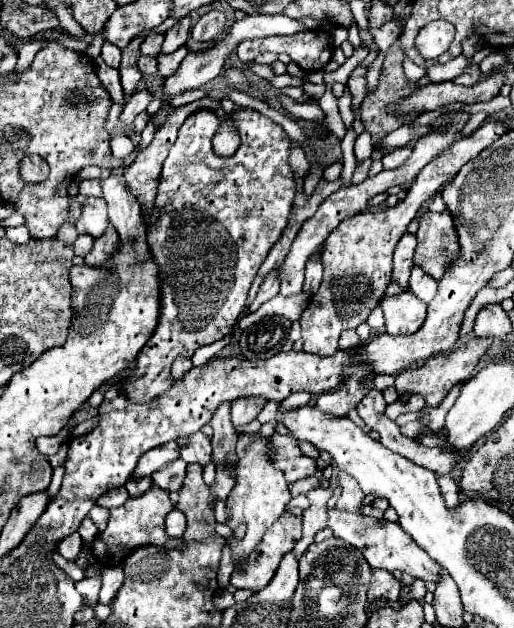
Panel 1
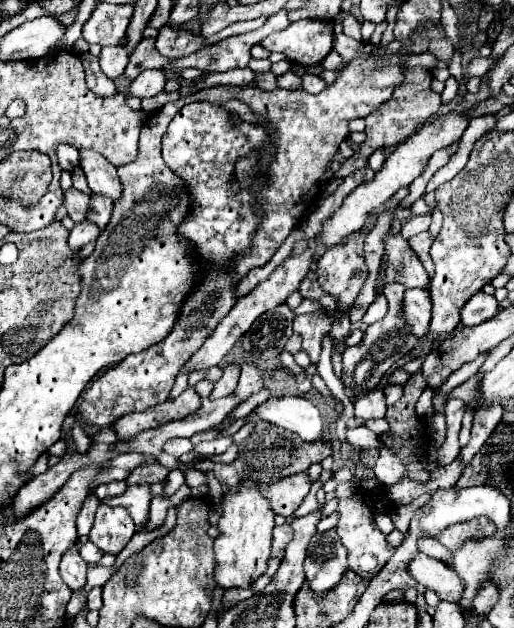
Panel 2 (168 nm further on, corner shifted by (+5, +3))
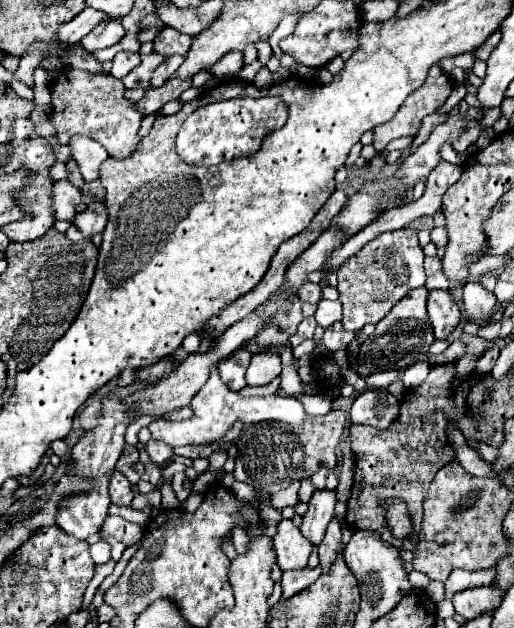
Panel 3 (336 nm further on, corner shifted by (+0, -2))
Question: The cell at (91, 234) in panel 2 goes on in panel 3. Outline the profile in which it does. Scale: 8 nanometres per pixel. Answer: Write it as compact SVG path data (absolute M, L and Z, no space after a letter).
M91 204L87 210L77 214L73 224L83 232L85 238L91 240L95 234L103 234L107 226L107 210L103 204Z

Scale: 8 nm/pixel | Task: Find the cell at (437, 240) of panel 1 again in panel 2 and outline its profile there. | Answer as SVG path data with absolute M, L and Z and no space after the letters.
M424 231L424 233L416 235L416 237L412 237L408 243L410 243L410 247L414 249L414 253L420 257L420 261L422 261L424 269L428 271L428 275L432 277L432 275L434 275L434 263L432 263L432 259L430 259L430 245L432 245L430 233Z

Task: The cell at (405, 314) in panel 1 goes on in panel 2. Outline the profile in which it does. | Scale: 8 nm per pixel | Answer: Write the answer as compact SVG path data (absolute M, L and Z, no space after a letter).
M406 289L402 315L406 323L412 327L412 333L418 337L424 337L426 329L430 327L430 291Z

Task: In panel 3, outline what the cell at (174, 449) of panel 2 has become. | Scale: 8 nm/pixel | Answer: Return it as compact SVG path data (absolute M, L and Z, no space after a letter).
M149 440L145 450L149 452L149 456L151 456L151 460L153 460L155 464L165 464L165 462L169 462L169 460L173 458L173 448L171 448L171 446L167 446L165 442Z

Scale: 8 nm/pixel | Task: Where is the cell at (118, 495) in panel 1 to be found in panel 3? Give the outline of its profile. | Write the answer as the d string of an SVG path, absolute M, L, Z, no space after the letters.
M113 472L111 482L109 482L109 496L113 504L131 504L133 500L133 488L129 484L129 480L121 474L121 472Z

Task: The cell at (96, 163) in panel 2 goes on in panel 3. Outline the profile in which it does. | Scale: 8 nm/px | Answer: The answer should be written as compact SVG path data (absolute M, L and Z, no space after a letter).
M71 138L69 148L81 168L85 182L97 180L97 174L99 174L103 162L109 158L107 150L103 150L103 146L91 138Z

